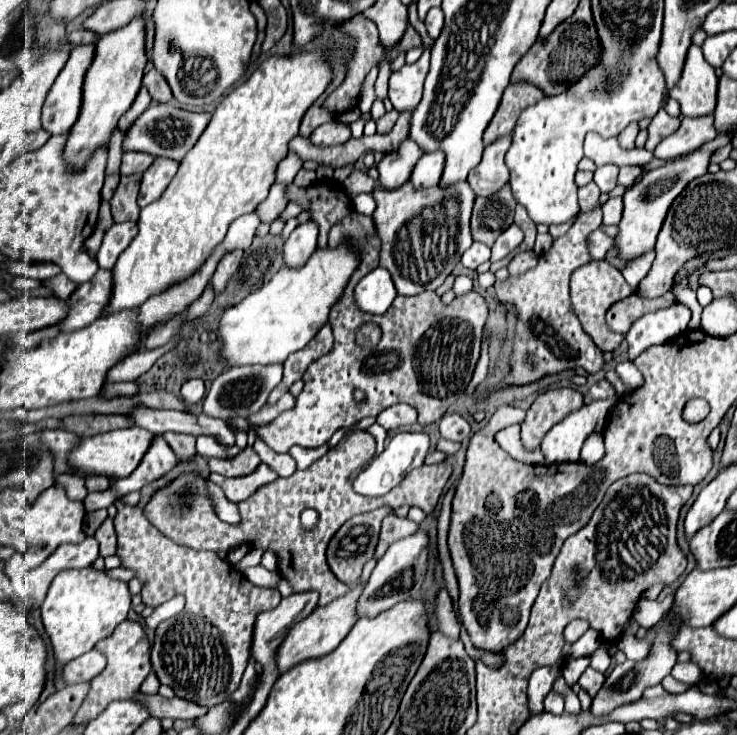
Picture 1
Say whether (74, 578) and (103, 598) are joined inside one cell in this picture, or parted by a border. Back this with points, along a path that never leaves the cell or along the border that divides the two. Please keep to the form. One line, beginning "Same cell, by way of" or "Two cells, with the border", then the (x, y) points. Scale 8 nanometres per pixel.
Same cell, by way of (84, 595)

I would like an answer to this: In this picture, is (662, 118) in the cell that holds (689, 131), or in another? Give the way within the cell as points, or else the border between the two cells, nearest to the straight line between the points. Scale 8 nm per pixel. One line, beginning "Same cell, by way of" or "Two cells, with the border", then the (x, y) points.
Two cells, with the border (652, 152), (665, 137), (672, 135), (679, 129), (680, 121)

